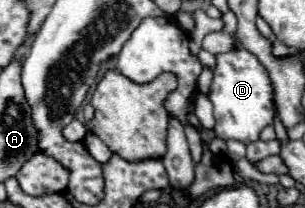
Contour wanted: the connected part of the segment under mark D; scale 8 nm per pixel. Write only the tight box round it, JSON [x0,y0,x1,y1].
[207,47,273,143]

